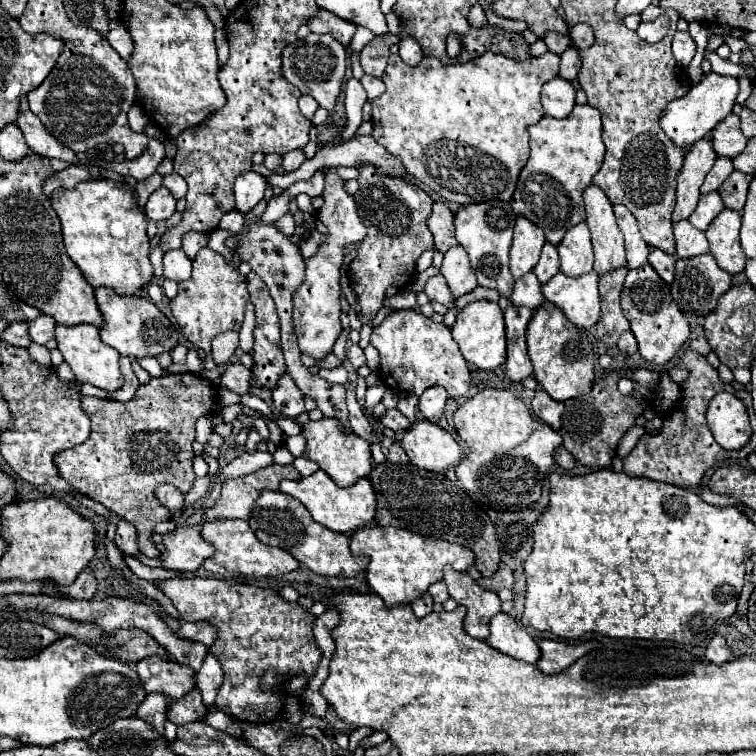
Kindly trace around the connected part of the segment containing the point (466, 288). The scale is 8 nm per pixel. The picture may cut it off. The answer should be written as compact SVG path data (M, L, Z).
M461 245L451 247L451 251L447 251L443 265L441 265L441 275L445 277L453 299L459 299L461 295L471 293L477 287L473 267L471 267L469 257Z

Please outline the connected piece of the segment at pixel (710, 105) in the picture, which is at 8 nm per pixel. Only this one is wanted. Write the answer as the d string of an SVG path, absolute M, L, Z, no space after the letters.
M707 73L703 79L689 89L687 95L671 101L661 117L663 131L673 139L677 145L693 145L697 139L703 139L717 123L721 123L733 109L735 99L739 93L739 79L725 77L717 73Z

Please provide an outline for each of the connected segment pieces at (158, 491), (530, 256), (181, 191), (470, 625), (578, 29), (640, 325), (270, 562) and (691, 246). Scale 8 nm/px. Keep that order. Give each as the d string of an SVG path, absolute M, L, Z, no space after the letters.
M163 483L163 485L155 487L155 497L157 497L159 503L161 503L163 507L167 507L171 513L183 511L185 495L183 495L177 487L173 487L173 485L169 485L169 483Z
M517 217L515 235L511 243L511 275L513 279L523 277L525 273L533 271L539 261L541 249L545 245L545 235L539 227L531 225L529 219Z
M171 173L171 175L165 175L163 177L163 187L167 187L175 199L181 199L185 197L187 193L187 183L185 179L179 175L179 173Z
M449 565L443 573L449 595L459 605L467 607L463 629L475 639L485 639L489 635L489 619L501 611L501 599L497 593L479 587L467 573L459 573Z
M583 23L571 27L569 37L571 37L571 41L573 41L573 45L577 49L585 49L585 47L591 47L593 45L593 31L591 31L591 27L587 27Z
M645 263L639 269L629 269L621 291L621 309L639 343L641 357L647 363L653 363L655 367L669 363L691 335L685 315L679 311L677 303L669 293L669 285L663 283L663 279L659 279L659 275L649 263Z
M215 519L207 521L201 527L201 537L215 547L215 553L203 563L203 567L211 573L215 573L221 579L231 579L231 577L277 577L285 575L289 571L295 571L299 563L287 555L287 551L279 547L267 547L259 543L259 539L253 537L255 533L251 531L247 521L241 519Z
M679 221L673 225L677 241L677 257L697 257L709 253L709 243L703 231L695 229L689 221Z

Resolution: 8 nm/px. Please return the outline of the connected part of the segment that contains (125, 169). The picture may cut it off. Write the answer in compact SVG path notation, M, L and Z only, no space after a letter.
M149 139L147 149L135 157L135 159L125 159L125 161L113 161L113 163L99 163L99 167L109 167L113 171L117 171L119 175L131 175L133 179L141 181L147 179L151 173L155 173L157 165L163 161L165 157L165 147L161 141L157 139Z

